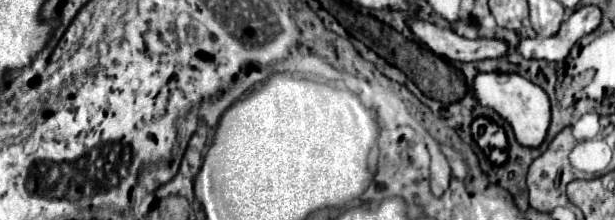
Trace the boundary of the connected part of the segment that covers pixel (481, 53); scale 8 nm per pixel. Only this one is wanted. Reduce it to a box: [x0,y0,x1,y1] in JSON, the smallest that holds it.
[411,21,509,61]

